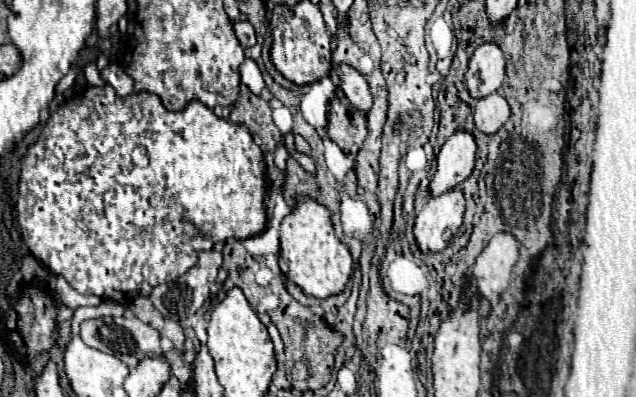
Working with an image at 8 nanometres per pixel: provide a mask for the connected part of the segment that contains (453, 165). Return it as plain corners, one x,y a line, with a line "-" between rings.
456,132
438,154
438,170
428,186
430,196
440,196
460,186
474,170
476,142
468,132

